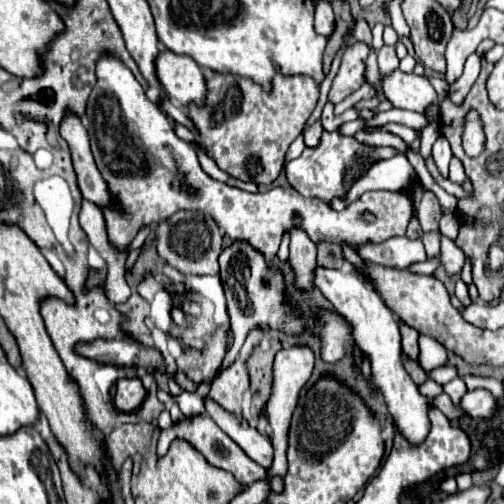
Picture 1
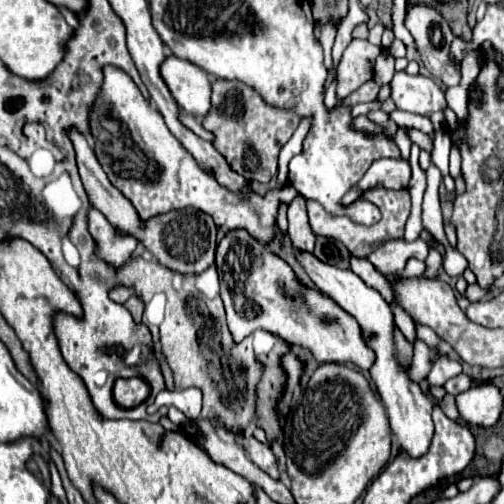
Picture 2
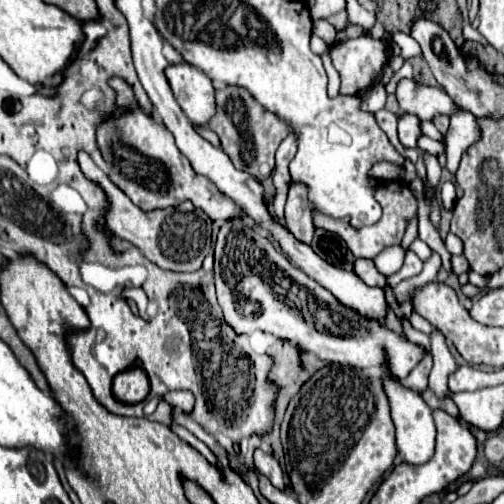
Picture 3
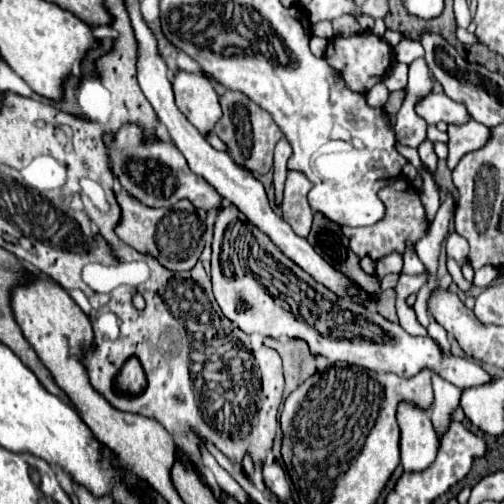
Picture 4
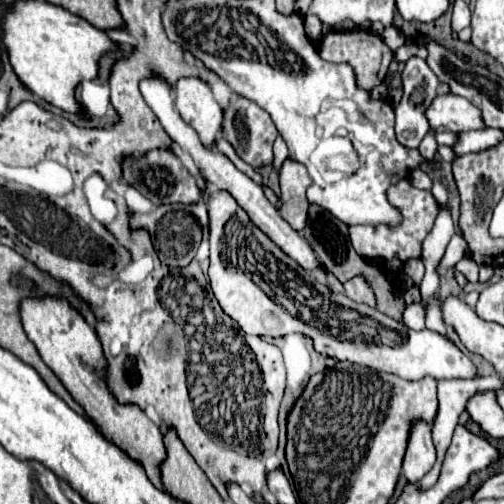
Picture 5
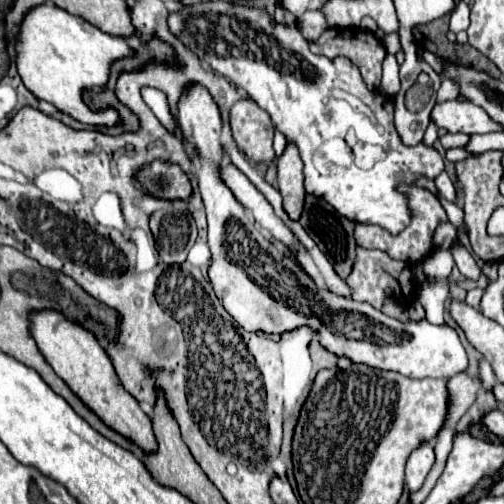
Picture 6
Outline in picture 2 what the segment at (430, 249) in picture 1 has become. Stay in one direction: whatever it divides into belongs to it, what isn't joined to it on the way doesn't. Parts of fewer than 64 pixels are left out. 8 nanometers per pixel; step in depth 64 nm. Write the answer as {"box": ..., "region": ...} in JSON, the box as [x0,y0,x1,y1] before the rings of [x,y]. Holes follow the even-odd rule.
{"box":[422,248,442,278],"region":[[[430,248],[430,254],[428,254],[428,258],[426,258],[426,270],[424,270],[422,276],[434,278],[434,276],[438,274],[438,268],[440,268],[440,266],[442,266],[442,256],[438,254],[436,248]]]}

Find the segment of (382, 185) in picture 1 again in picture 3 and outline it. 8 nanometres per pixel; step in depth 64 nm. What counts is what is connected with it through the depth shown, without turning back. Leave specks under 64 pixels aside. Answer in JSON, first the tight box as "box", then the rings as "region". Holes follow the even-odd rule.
{"box":[370,162,404,180],"region":[[[378,162],[372,170],[370,176],[378,178],[378,180],[402,180],[404,178],[404,168],[390,164],[390,162]]]}

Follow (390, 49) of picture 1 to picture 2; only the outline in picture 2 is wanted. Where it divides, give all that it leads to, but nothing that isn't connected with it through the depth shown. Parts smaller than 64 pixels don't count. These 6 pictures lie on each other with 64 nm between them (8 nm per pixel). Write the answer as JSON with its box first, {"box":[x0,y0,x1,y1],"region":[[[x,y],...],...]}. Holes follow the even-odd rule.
{"box":[374,52,394,86],"region":[[[382,52],[376,60],[376,68],[374,68],[374,82],[378,86],[384,86],[384,84],[390,84],[394,76],[394,56],[388,54],[388,52]]]}

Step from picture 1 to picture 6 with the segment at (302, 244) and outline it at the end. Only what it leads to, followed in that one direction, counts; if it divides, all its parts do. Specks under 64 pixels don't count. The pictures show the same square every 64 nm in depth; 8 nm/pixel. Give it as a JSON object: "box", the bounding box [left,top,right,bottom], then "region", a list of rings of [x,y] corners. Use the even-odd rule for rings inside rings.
{"box":[276,142,304,220],"region":[[[288,142],[284,154],[276,160],[278,166],[278,190],[284,198],[284,210],[292,220],[298,220],[304,206],[304,174],[302,174],[302,160],[298,148]]]}

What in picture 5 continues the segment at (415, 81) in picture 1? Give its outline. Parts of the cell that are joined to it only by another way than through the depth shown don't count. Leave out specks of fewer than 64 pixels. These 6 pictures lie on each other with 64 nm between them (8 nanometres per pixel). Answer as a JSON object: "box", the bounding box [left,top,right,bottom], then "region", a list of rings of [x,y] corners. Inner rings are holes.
{"box":[426,96,486,132],"region":[[[436,96],[426,110],[432,128],[446,128],[452,132],[468,132],[486,128],[480,110],[462,96]]]}

